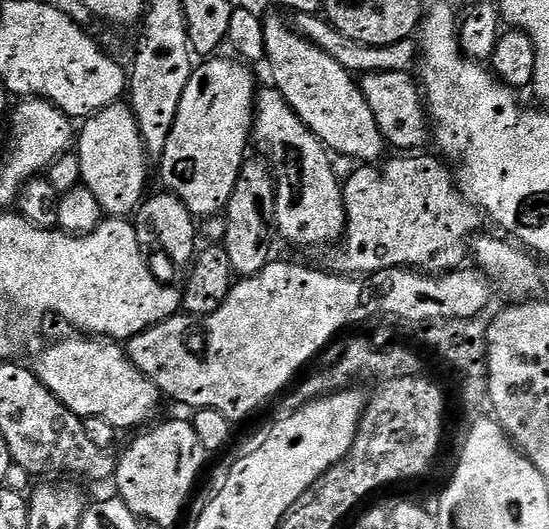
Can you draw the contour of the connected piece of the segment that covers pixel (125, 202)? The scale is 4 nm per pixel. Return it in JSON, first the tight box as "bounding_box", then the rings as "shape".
{"bounding_box":[75,101,149,218],"shape":[[[124,101],[114,102],[92,118],[84,119],[75,138],[75,153],[81,165],[81,181],[91,188],[102,211],[115,218],[132,215],[146,197],[145,181],[149,170],[145,167],[147,155],[139,132],[139,124],[133,115],[133,107]]]}

